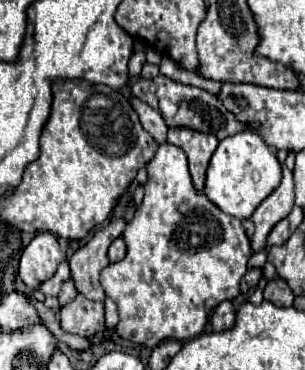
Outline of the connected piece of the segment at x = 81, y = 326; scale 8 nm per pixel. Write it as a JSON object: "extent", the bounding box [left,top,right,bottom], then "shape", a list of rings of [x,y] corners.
{"extent":[60,294,104,336],"shape":[[[78,294],[60,310],[60,326],[62,330],[78,336],[96,334],[98,330],[104,330],[104,304]]]}

